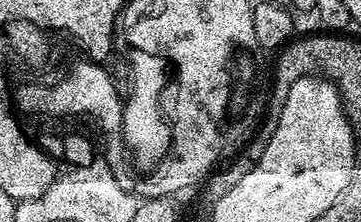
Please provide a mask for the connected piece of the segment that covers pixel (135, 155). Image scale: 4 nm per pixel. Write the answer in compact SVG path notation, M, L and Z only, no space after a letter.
M131 48L131 93L126 93L123 103L123 142L130 159L146 170L168 159L171 151L171 125L165 115L165 108L159 105L163 96L163 87L168 87L169 72L162 56L154 56L145 50Z

